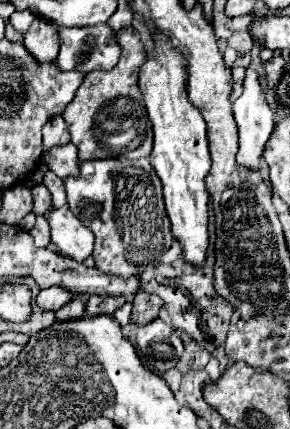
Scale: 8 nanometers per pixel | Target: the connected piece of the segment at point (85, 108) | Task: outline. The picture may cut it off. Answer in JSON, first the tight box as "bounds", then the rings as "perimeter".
{"bounds":[62,28,152,160],"perimeter":[[[126,28],[116,32],[118,46],[122,48],[120,60],[112,70],[92,70],[84,76],[84,82],[76,90],[74,100],[66,106],[62,114],[72,144],[78,148],[78,160],[96,160],[96,158],[142,158],[152,152],[152,124],[144,108],[144,98],[138,86],[138,72],[146,60],[146,46],[140,40],[136,28]]]}

